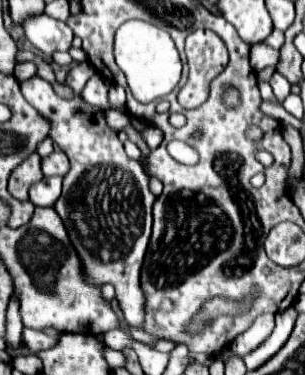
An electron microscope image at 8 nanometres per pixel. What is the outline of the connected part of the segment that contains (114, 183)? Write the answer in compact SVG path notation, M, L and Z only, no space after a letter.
M76 64L70 68L66 82L64 82L74 92L74 98L70 98L70 100L60 98L54 92L54 88L48 84L48 80L42 80L40 76L20 82L20 90L22 90L24 98L38 110L38 114L44 116L46 120L50 120L50 138L62 148L62 152L70 160L70 172L64 176L62 196L56 200L54 210L62 218L66 232L70 236L70 242L74 244L74 250L78 252L78 256L82 260L82 274L86 274L86 282L94 284L96 288L102 288L104 284L112 284L116 290L118 306L124 312L128 326L142 328L144 294L140 290L140 268L142 268L142 260L144 260L146 246L150 240L152 204L154 204L156 196L148 190L148 176L142 170L142 164L128 158L118 134L106 124L104 110L86 104L84 98L80 96L82 88L86 86L86 80L94 72L96 70L90 64Z

